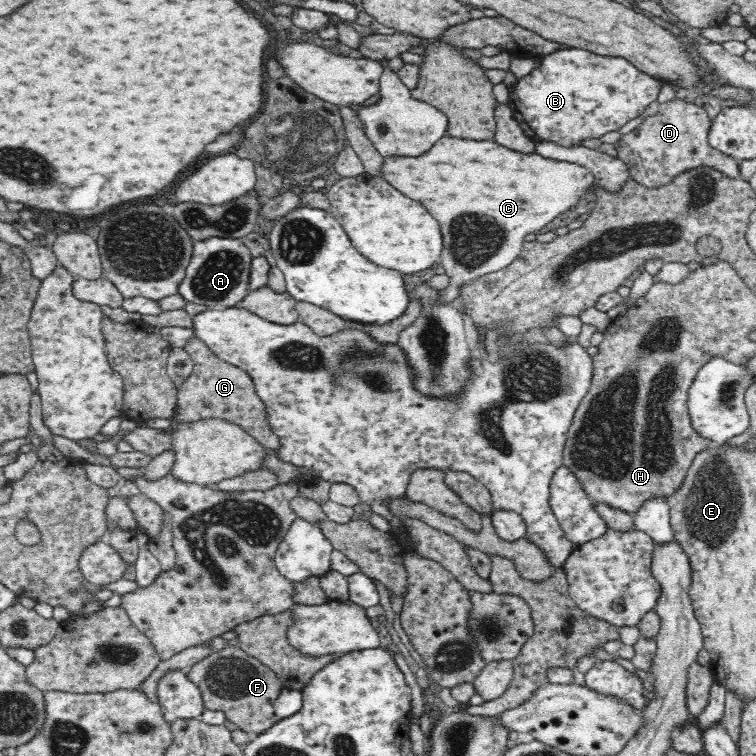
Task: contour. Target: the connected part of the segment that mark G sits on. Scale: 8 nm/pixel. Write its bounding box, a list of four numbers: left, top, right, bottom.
[176,334,280,450]

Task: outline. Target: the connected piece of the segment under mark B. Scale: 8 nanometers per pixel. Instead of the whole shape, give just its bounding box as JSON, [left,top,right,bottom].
[508,46,667,146]

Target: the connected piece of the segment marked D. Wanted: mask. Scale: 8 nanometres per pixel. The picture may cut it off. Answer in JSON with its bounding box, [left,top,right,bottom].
[614,98,740,187]

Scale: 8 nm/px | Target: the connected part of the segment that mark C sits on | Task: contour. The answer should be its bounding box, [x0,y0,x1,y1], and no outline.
[379,134,593,303]

